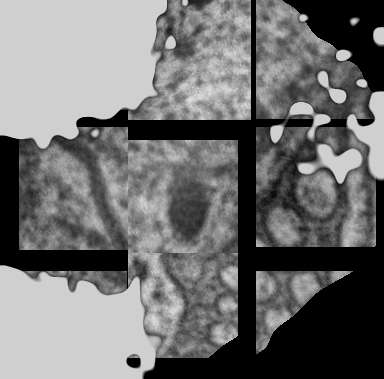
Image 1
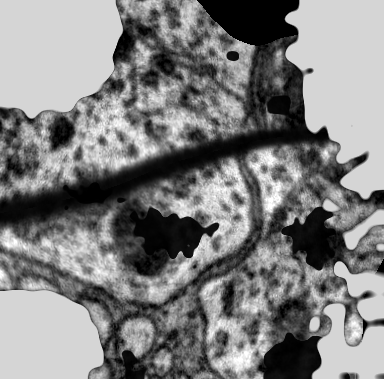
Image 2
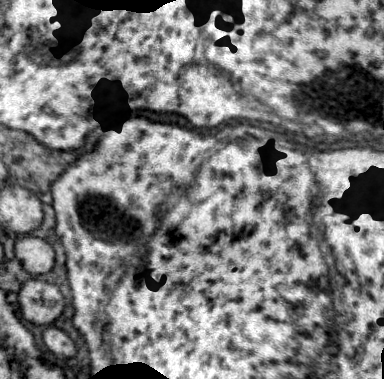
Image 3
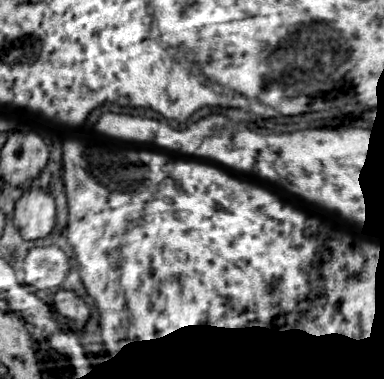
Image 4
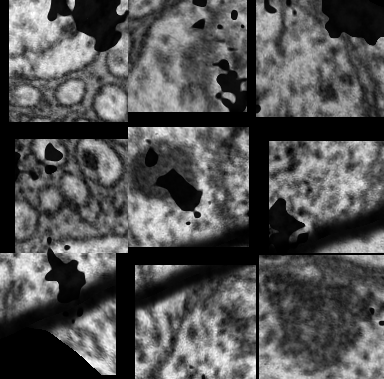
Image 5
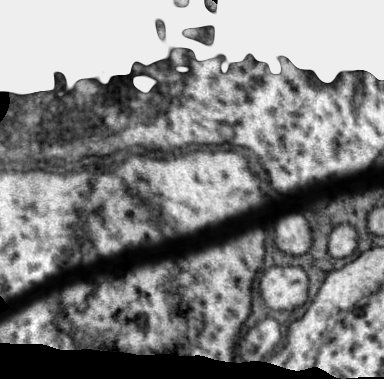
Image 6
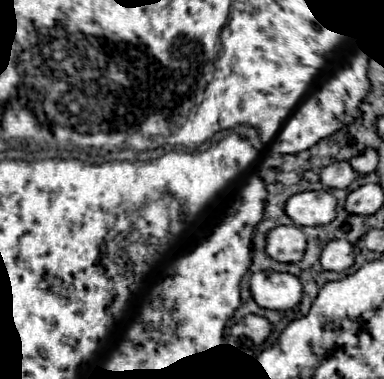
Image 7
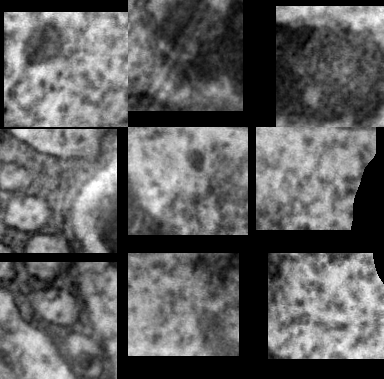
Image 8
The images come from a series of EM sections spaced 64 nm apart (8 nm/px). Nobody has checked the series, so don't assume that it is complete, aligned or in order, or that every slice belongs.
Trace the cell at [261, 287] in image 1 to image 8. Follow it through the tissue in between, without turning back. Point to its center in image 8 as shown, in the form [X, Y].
[31, 214]

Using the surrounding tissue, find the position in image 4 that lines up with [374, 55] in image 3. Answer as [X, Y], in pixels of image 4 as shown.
[340, 6]

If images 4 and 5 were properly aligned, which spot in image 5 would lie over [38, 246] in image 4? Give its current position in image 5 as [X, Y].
[114, 77]

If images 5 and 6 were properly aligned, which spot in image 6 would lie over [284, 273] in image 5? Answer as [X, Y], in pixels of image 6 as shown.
[76, 134]

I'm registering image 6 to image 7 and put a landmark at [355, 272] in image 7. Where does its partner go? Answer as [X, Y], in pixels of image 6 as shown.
[355, 260]

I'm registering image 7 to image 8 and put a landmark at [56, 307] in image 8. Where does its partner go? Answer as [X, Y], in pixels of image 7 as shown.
[270, 291]

